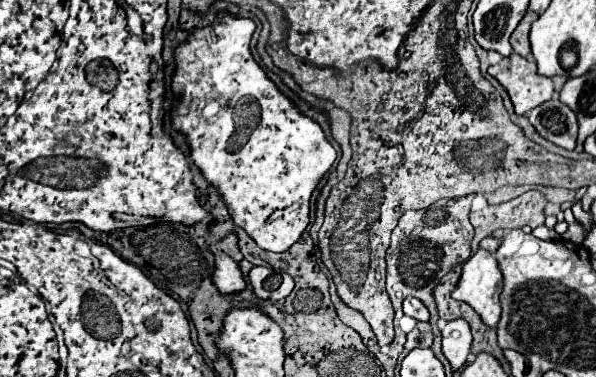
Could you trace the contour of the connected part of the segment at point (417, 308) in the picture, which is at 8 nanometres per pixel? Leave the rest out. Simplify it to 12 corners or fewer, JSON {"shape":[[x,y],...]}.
{"shape":[[418,298],[404,300],[404,314],[428,322],[428,308]]}

